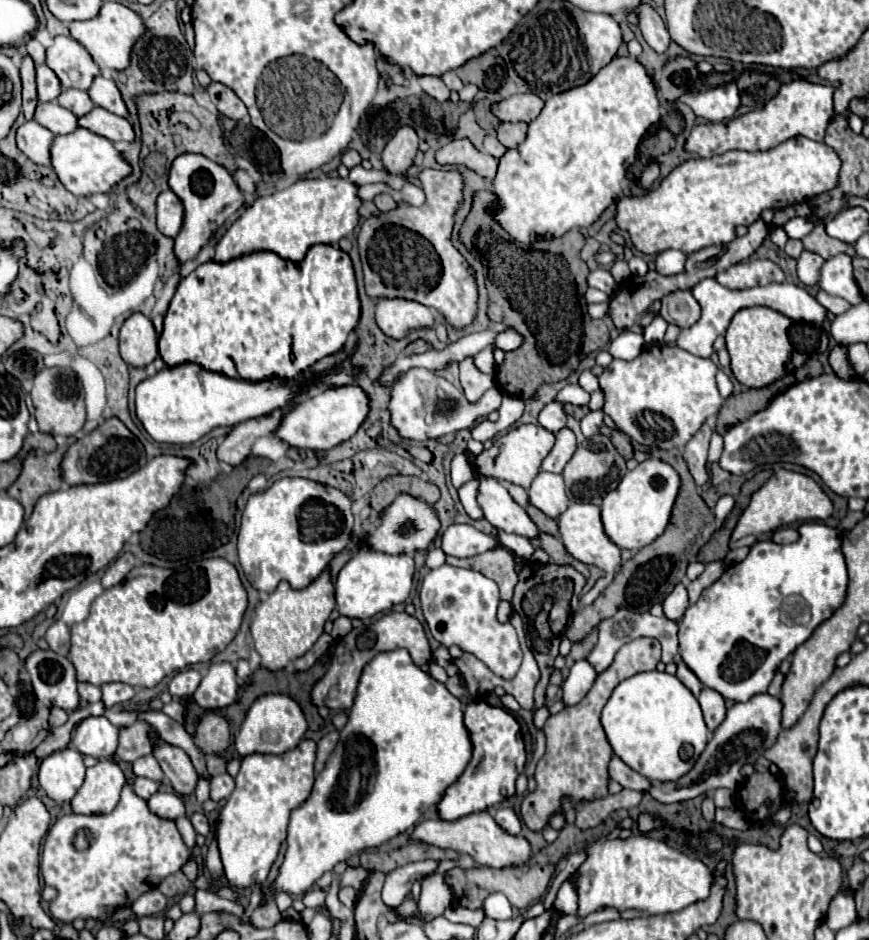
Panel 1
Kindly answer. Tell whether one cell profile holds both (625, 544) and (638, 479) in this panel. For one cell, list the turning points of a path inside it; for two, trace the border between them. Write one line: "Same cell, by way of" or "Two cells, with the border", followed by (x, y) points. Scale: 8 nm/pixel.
Same cell, by way of (631, 512)

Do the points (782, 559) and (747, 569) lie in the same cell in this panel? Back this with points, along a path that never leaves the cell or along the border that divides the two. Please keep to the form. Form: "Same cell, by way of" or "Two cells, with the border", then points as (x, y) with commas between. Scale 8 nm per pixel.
Same cell, by way of (764, 564)

